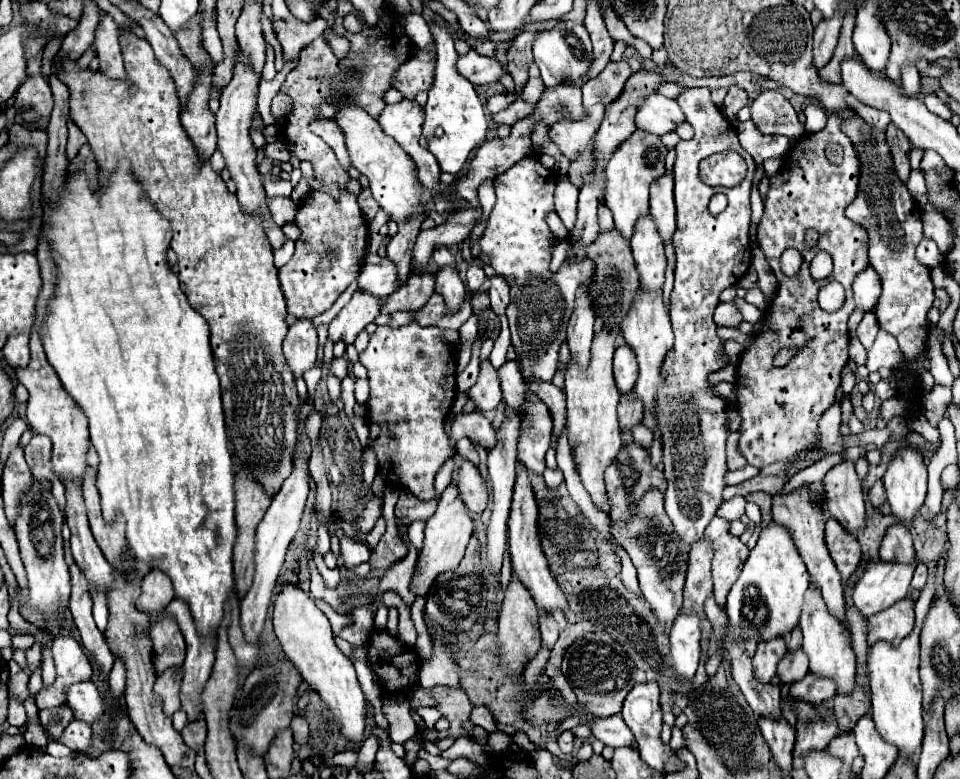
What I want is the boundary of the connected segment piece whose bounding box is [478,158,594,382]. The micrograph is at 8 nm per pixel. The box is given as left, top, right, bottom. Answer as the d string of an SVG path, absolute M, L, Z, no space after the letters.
M524 158L504 174L496 176L496 206L488 218L486 232L478 242L482 252L490 258L496 274L506 276L512 284L508 322L512 344L520 352L520 370L526 382L530 376L550 382L556 374L558 350L566 340L566 324L572 314L576 290L580 284L590 284L594 274L590 258L572 266L564 262L556 274L550 272L552 232L546 224L546 214L554 210L554 188L554 172L544 168L540 160Z

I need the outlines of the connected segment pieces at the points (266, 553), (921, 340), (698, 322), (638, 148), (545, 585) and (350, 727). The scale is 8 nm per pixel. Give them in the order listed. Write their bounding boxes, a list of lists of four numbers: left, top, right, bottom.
[[240,452,308,644],[842,112,934,402],[656,88,756,544],[604,130,668,238],[508,462,568,612],[274,584,366,744]]

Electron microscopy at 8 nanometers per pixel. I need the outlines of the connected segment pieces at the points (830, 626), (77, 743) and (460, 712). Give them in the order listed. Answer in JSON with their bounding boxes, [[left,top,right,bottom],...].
[[800,582,856,694],[44,720,92,752],[432,688,472,738]]

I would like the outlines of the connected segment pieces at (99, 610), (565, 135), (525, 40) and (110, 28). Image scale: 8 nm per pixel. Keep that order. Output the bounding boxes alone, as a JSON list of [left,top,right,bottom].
[[92,590,108,632],[552,104,605,160],[506,32,534,94],[94,14,126,80]]

